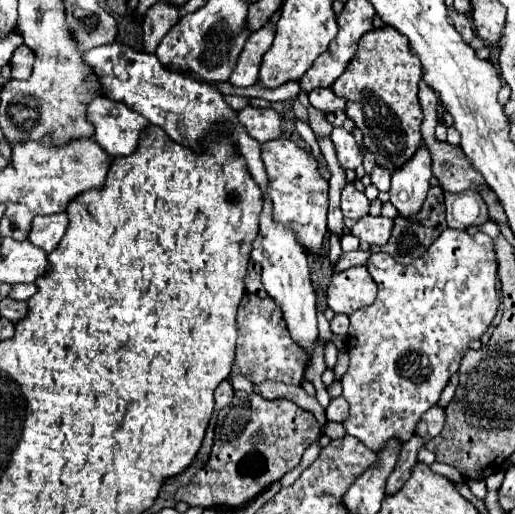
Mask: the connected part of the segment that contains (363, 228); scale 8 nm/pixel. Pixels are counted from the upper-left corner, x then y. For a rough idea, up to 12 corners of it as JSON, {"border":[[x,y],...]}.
{"border":[[364,216],[350,232],[382,246],[392,232],[392,220],[384,216]]}

